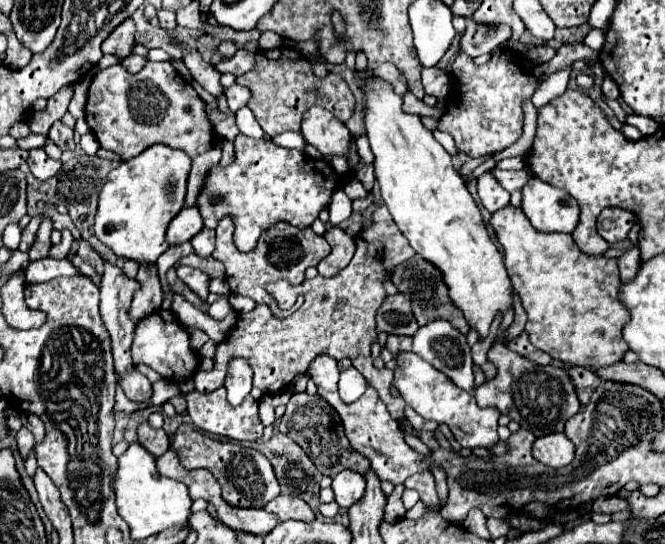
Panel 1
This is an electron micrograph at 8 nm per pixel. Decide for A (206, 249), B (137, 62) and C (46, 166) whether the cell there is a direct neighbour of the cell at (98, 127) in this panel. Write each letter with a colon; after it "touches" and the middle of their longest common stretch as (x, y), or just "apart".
A: apart
B: touches (129, 71)
C: apart

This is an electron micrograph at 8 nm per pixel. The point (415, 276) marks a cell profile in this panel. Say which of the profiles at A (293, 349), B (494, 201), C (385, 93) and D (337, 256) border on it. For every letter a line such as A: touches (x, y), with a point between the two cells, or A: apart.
A: touches (400, 265)
B: apart
C: touches (445, 287)
D: apart

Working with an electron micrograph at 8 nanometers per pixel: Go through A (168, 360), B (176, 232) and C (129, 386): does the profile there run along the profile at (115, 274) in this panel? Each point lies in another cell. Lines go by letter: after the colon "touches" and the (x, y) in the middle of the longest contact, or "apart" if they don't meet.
A: touches (131, 343)
B: apart
C: touches (126, 372)

